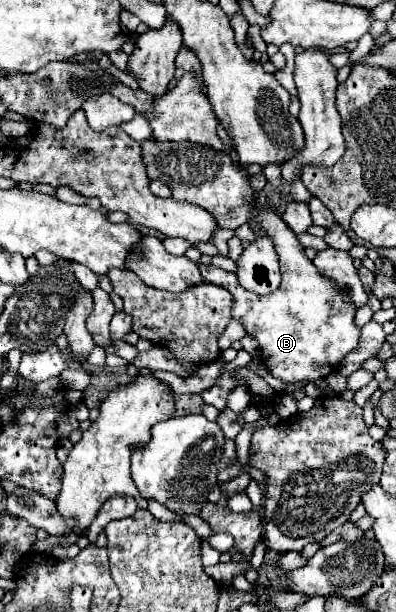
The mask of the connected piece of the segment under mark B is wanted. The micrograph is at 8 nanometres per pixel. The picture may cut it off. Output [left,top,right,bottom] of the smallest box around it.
[200,205,360,385]

